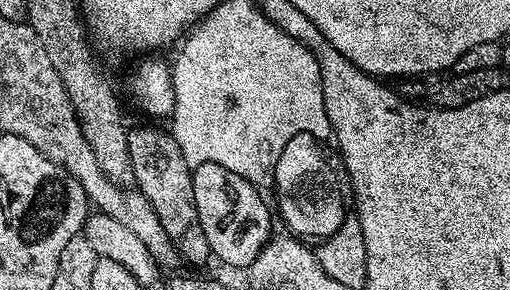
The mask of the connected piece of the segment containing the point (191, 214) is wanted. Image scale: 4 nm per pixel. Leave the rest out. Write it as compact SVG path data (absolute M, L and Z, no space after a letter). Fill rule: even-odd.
M142 125L136 128L133 126L127 132L126 140L135 186L155 209L165 232L175 241L181 258L194 265L209 261L210 246L199 223L201 212L195 207L198 197L194 192L194 171L174 135L169 130Z

